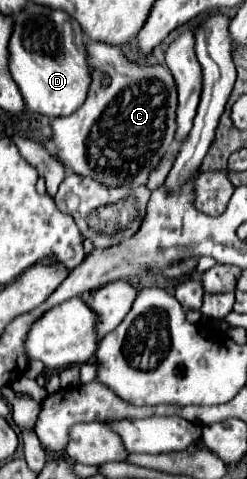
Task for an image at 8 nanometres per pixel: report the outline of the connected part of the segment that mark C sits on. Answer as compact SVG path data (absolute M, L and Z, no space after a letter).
M88 41L88 55L92 71L92 87L86 103L68 117L52 119L50 143L56 147L56 159L70 167L76 175L96 179L106 187L140 187L148 181L150 173L158 167L160 159L174 143L178 89L166 65L146 65L128 59L122 47Z

